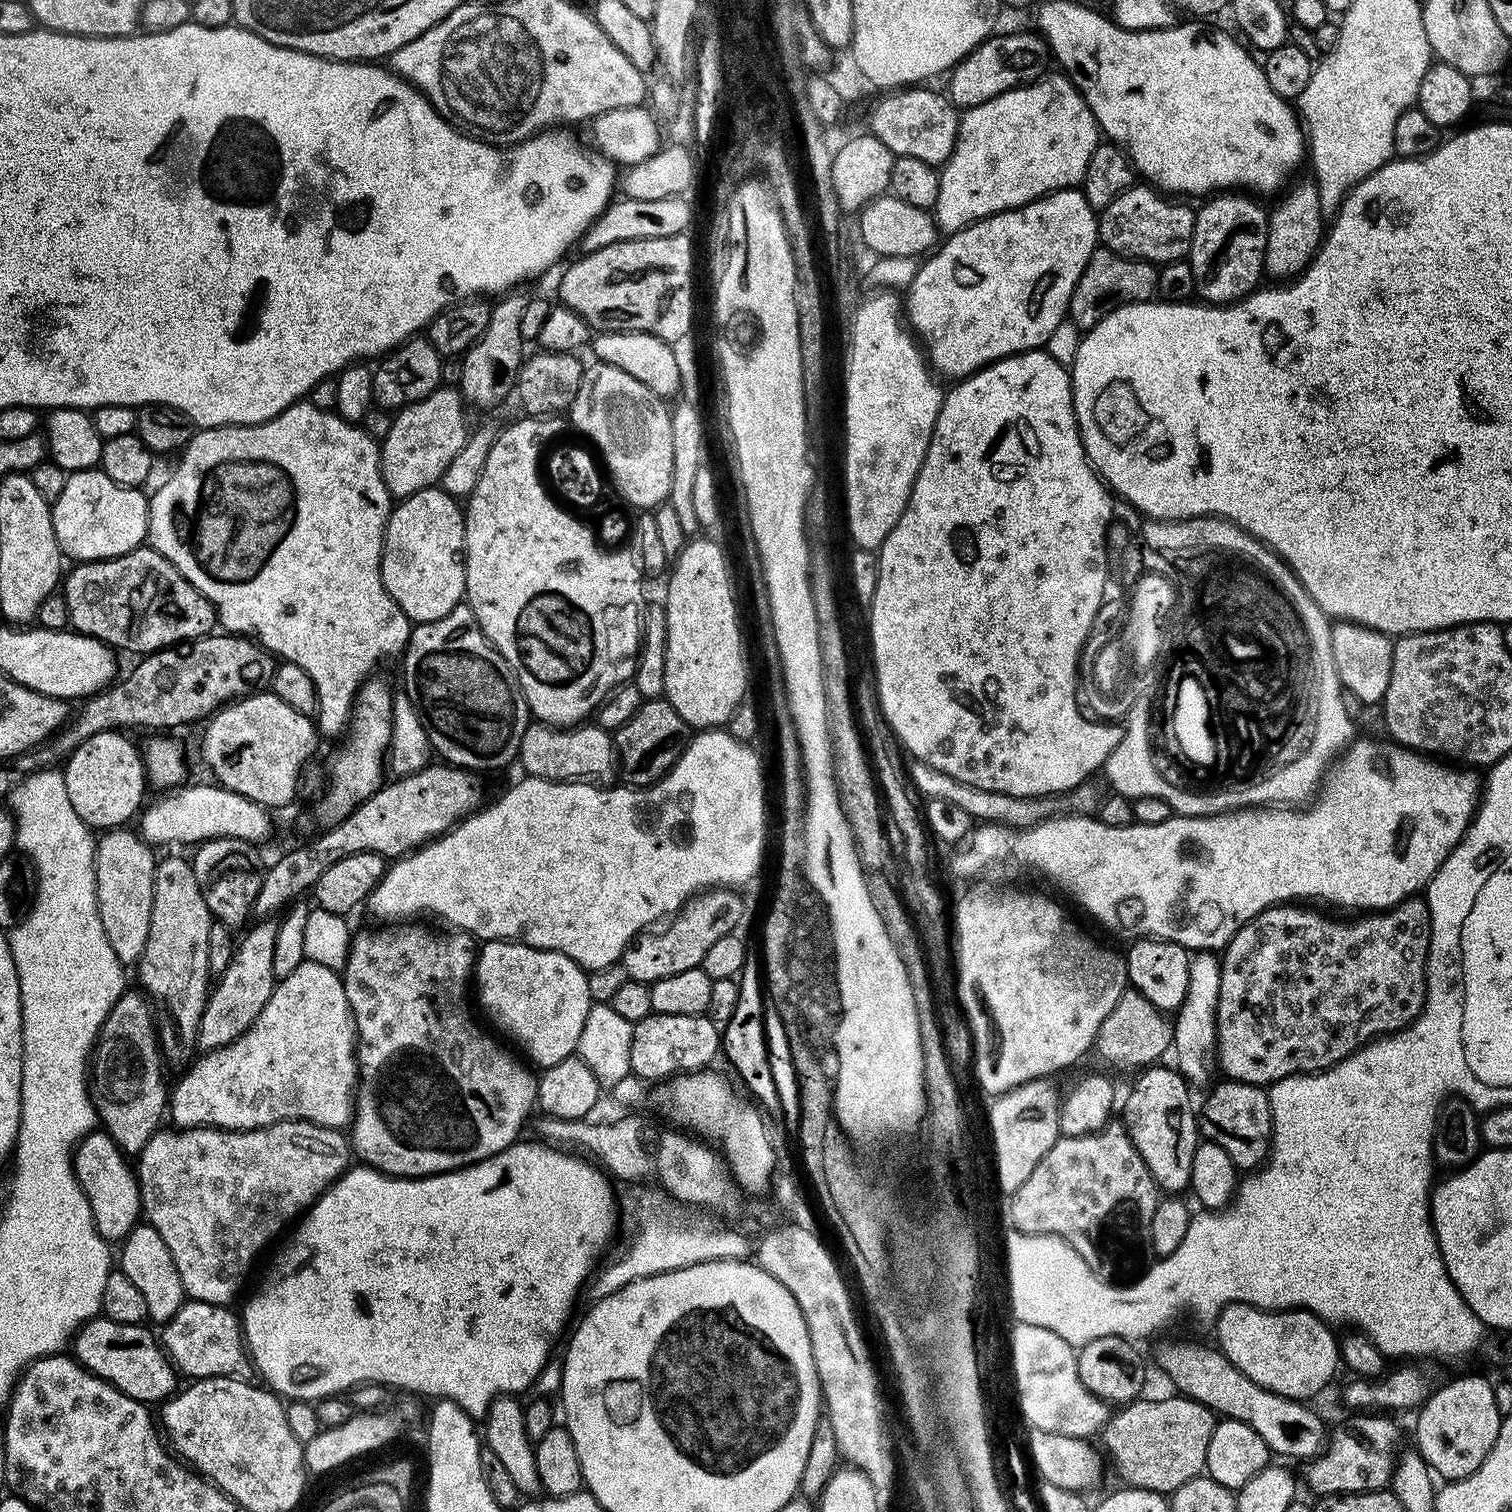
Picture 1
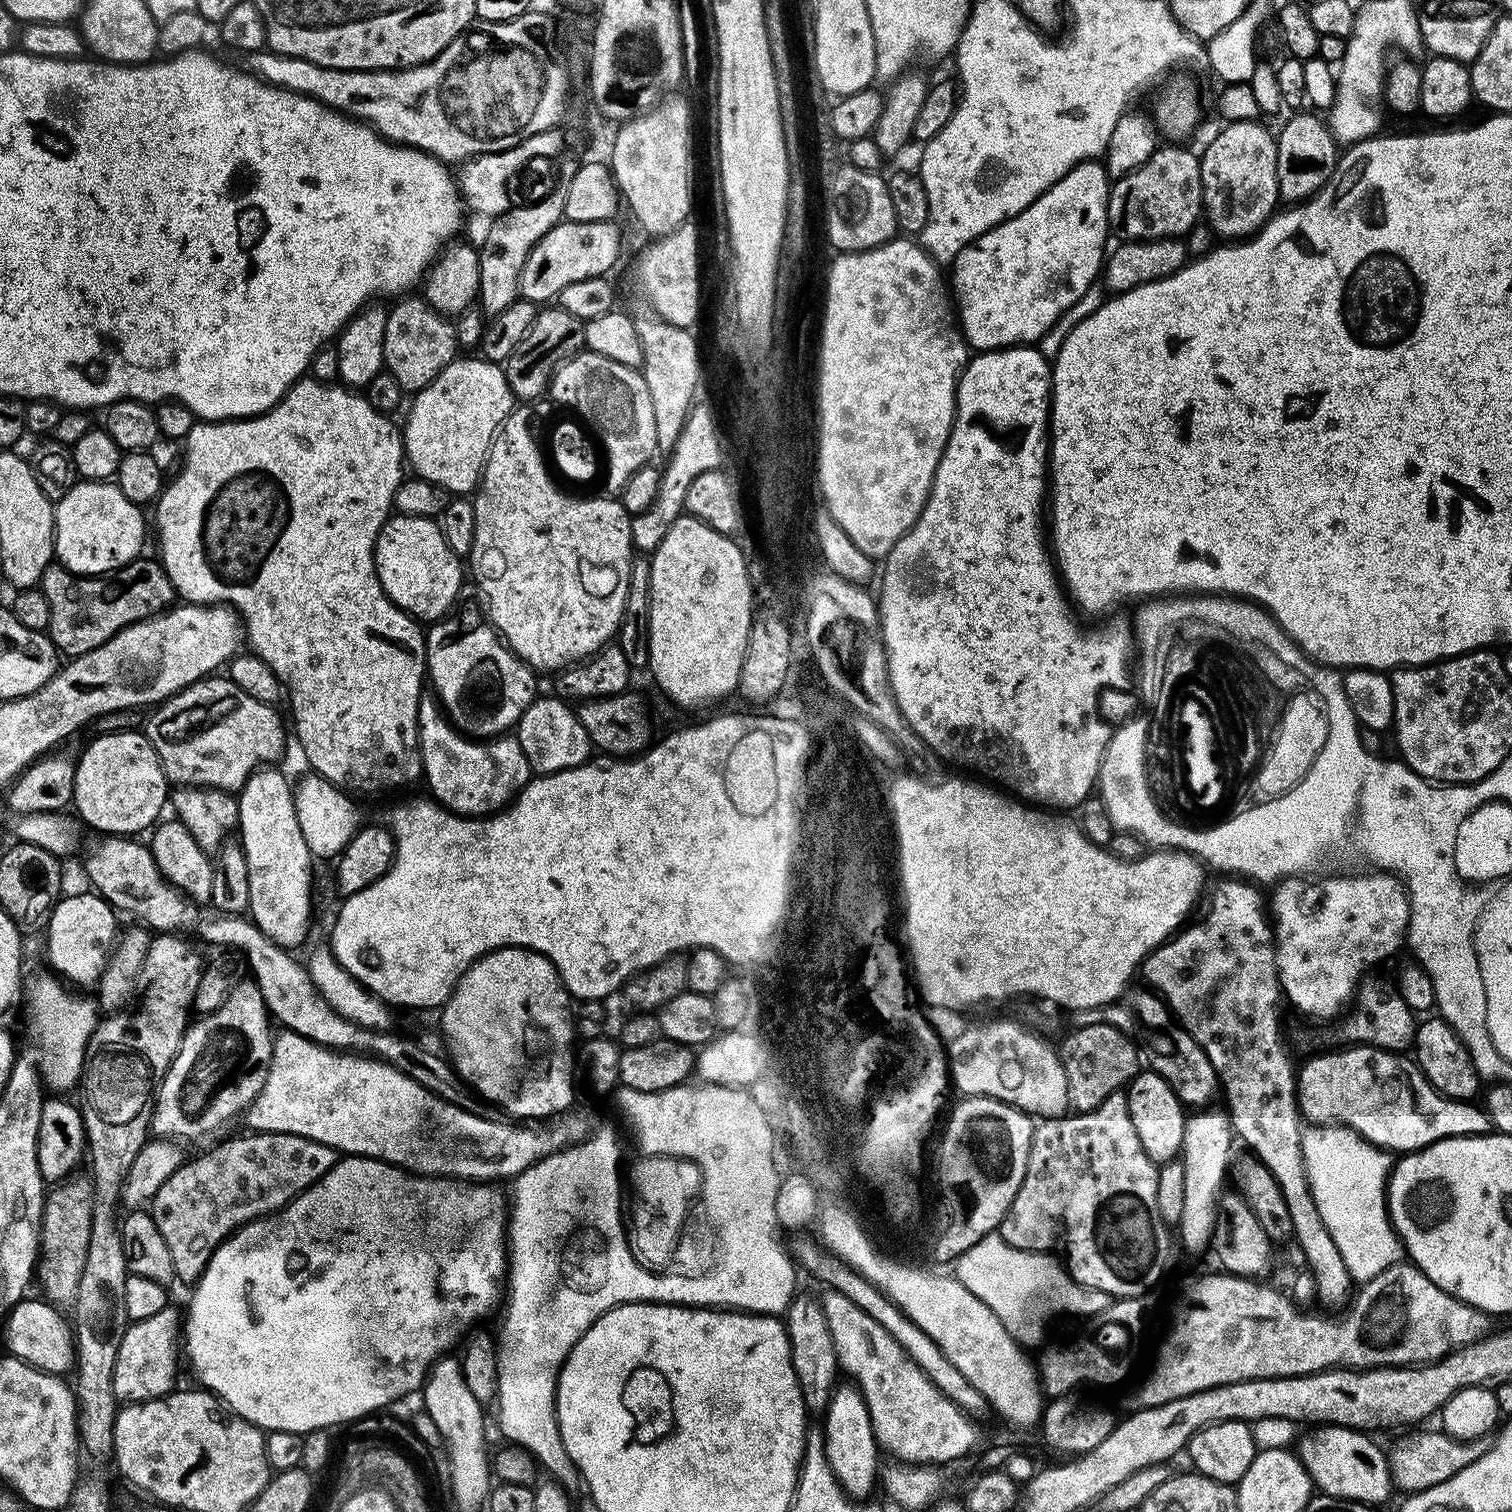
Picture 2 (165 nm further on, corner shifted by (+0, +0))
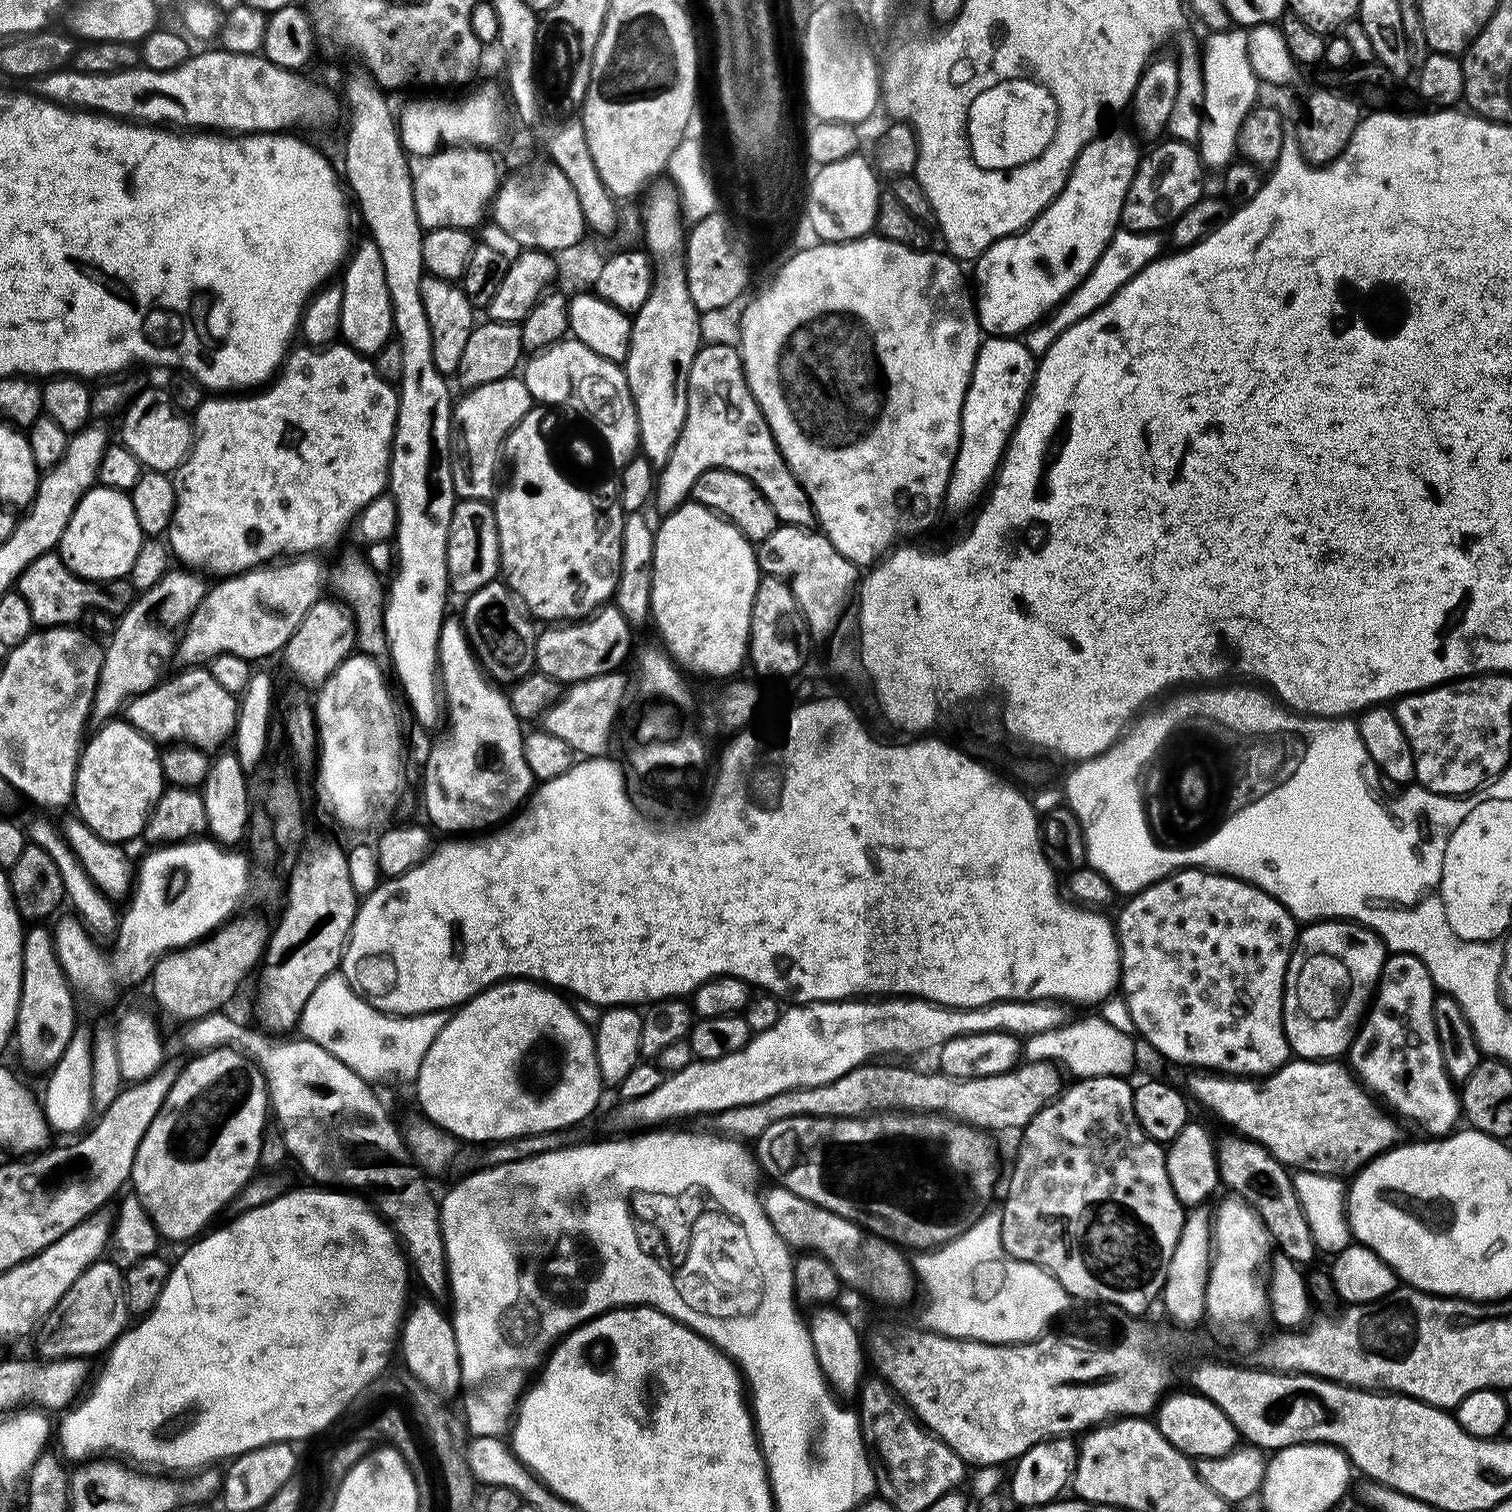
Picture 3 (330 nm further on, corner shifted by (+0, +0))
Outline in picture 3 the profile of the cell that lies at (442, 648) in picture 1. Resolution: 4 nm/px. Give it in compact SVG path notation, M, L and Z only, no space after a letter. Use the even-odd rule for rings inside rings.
M488 586L469 595L463 601L462 619L472 650L485 672L497 685L512 686L534 672L538 628L518 603L517 597L504 592L499 592L496 586Z

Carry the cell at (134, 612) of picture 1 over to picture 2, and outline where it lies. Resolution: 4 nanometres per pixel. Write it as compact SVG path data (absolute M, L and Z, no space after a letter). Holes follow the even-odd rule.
M137 558L126 567L117 568L107 578L76 576L59 563L49 564L38 585L40 591L46 594L46 602L50 602L46 635L63 655L65 652L65 657L81 656L102 646L131 624L147 620L150 616L159 616L177 599L178 593L165 574L163 563L144 559Z

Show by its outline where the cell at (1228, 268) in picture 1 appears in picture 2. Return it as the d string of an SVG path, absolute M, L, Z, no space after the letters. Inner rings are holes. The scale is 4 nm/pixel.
M1259 119L1225 123L1224 129L1199 153L1204 191L1203 215L1217 237L1228 242L1240 242L1259 232L1260 227L1277 211L1281 203L1278 190L1278 150L1276 137L1260 125Z

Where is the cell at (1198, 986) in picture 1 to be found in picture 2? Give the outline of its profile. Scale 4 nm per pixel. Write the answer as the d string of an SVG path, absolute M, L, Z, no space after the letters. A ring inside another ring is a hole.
M1196 1110L1184 1121L1184 1147L1182 1149L1182 1163L1186 1170L1186 1199L1182 1206L1182 1218L1178 1225L1178 1240L1185 1244L1192 1252L1200 1252L1204 1247L1212 1244L1212 1234L1216 1231L1216 1209L1225 1191L1224 1179L1228 1176L1228 1163L1232 1160L1232 1140L1234 1129L1227 1111L1208 1112L1212 1110Z

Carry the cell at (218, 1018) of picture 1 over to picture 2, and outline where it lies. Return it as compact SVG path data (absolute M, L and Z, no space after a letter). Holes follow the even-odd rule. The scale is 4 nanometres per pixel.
M252 978L241 979L230 998L213 1012L201 1015L200 1021L193 1023L184 1034L184 1041L156 1090L156 1102L152 1110L151 1135L165 1140L200 1140L211 1134L215 1128L228 1124L236 1115L247 1113L248 1108L258 1098L268 1073L268 1063L272 1060L274 1043L273 1021L262 990Z

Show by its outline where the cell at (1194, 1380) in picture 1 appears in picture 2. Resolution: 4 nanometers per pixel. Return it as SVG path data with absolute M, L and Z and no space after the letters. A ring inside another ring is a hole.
M1343 1424L1312 1426L1300 1440L1298 1455L1313 1485L1323 1495L1339 1500L1357 1500L1360 1504L1379 1506L1391 1492L1392 1469L1389 1457L1364 1430L1346 1428Z

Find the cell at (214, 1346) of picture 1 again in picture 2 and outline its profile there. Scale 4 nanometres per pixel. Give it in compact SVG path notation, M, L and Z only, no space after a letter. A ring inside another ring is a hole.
M169 1306L151 1318L133 1320L118 1343L114 1359L113 1394L117 1401L153 1400L168 1395L177 1387L176 1351L182 1348L182 1312Z

